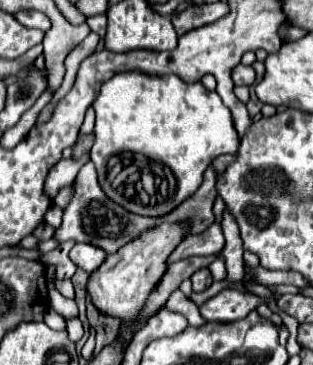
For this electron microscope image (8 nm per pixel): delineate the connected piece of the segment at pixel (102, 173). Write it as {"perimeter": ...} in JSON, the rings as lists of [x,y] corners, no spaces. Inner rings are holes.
{"perimeter":[[[140,69],[122,71],[110,77],[96,101],[96,139],[92,145],[90,159],[96,165],[98,181],[104,193],[118,201],[124,209],[132,213],[142,215],[162,215],[180,205],[198,185],[202,183],[202,175],[206,167],[224,153],[236,153],[238,151],[238,133],[234,129],[230,111],[220,101],[216,91],[206,91],[206,87],[196,83],[186,83],[178,75],[148,75]],[[132,151],[142,153],[154,161],[160,161],[170,167],[172,177],[166,183],[166,191],[156,201],[156,205],[144,205],[136,203],[132,197],[132,191],[128,193],[120,185],[114,185],[108,179],[108,159],[112,155]]]}

